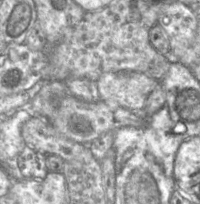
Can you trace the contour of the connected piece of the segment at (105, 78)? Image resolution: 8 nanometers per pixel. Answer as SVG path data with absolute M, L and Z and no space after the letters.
M107 72L98 78L96 83L102 101L142 113L158 80L140 72Z

